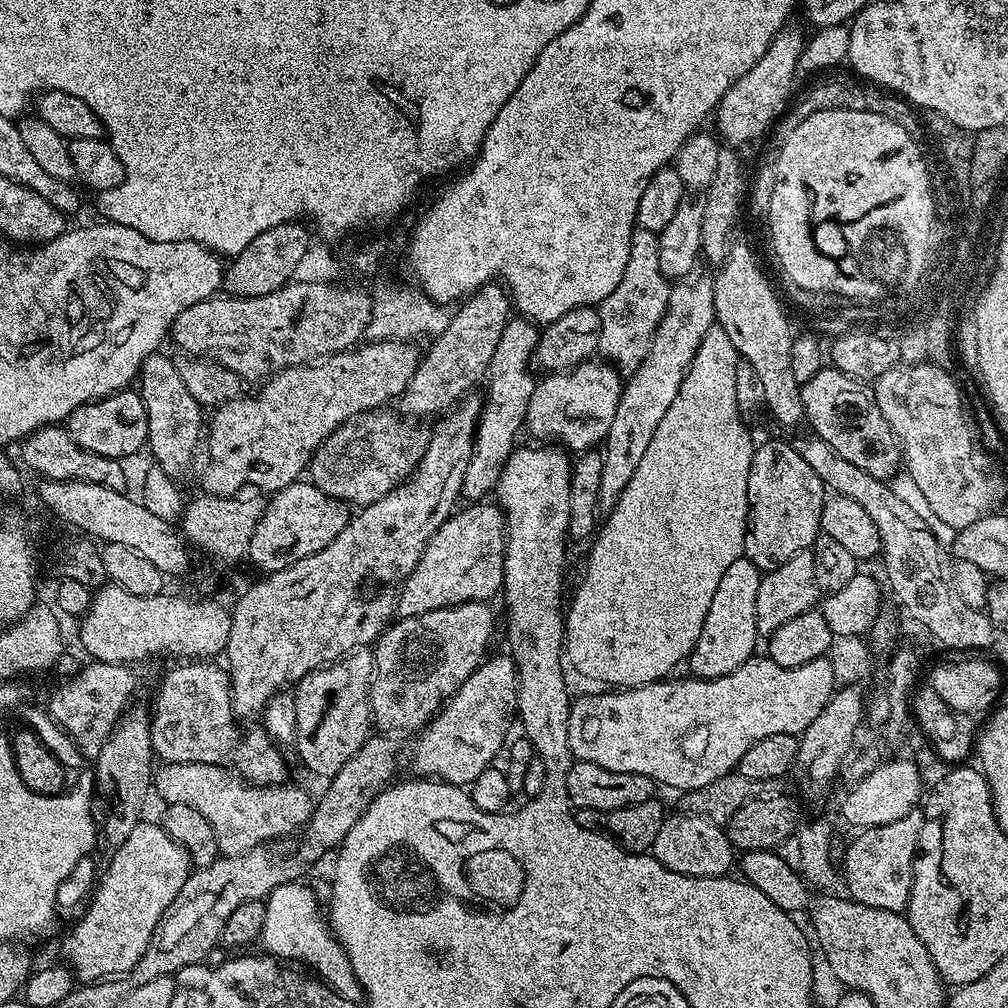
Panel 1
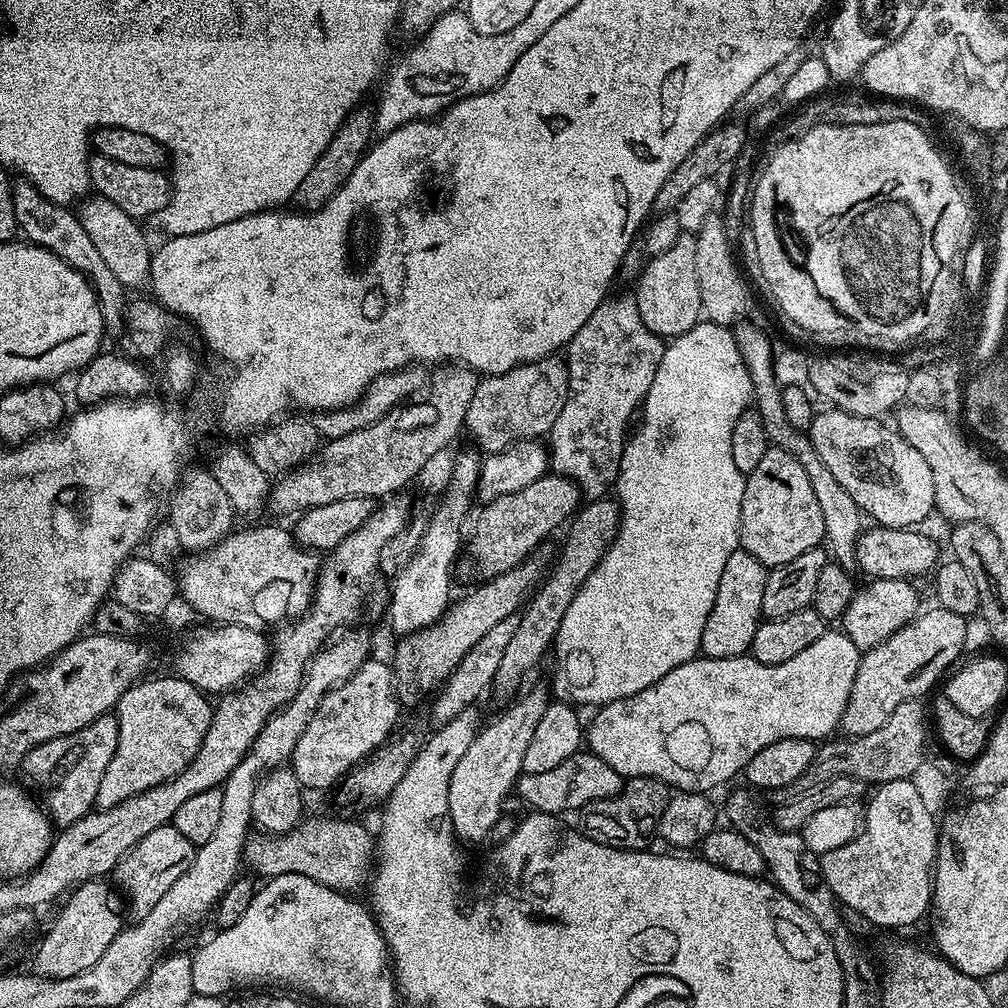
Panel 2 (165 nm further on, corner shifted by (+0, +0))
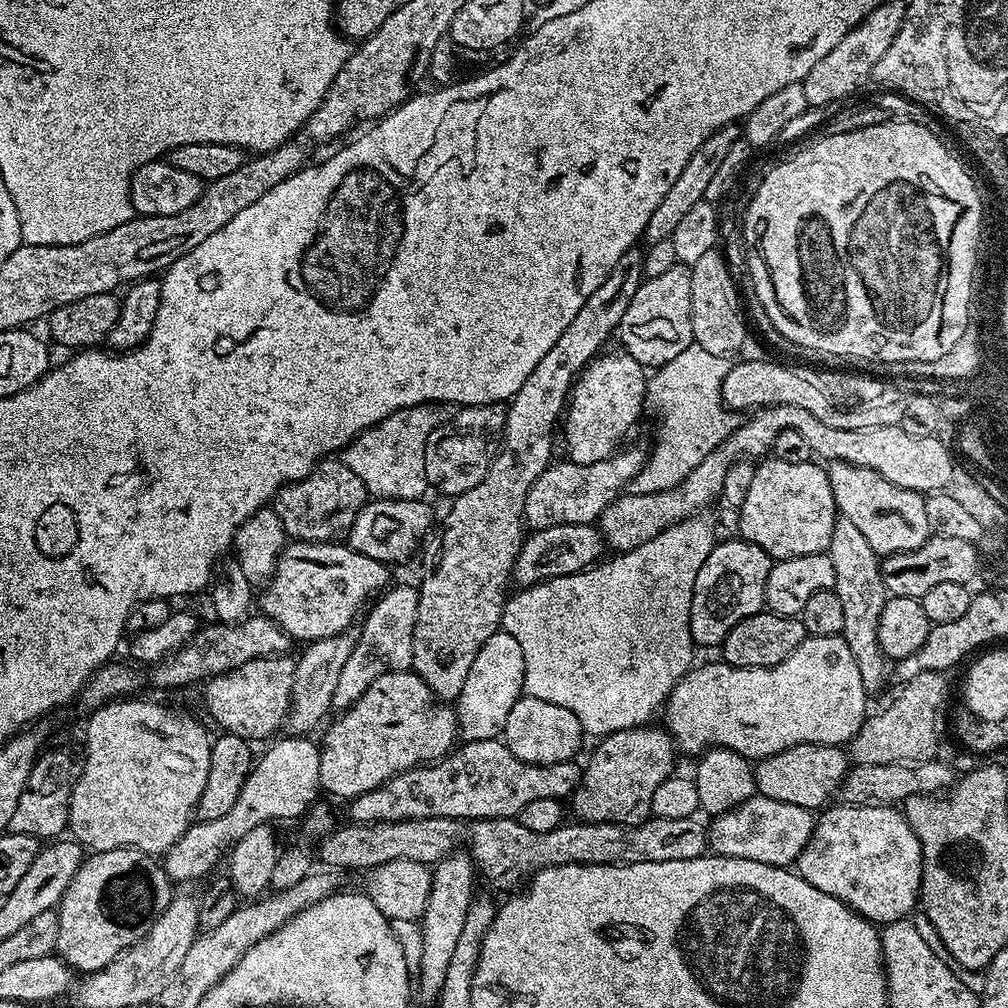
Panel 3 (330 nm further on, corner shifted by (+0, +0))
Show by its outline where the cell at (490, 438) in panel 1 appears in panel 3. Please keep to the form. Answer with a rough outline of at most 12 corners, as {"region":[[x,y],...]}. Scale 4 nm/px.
{"region":[[419,591],[376,601],[338,678],[333,709],[374,679],[409,671]]}

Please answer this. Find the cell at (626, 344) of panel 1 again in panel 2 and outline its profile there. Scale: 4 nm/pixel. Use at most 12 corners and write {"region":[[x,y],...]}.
{"region":[[633,297],[568,344],[548,435],[587,501],[615,483],[666,347]]}

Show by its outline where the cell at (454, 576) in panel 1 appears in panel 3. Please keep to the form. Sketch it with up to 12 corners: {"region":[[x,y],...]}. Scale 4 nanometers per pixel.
{"region":[[645,449],[549,464],[526,494],[535,530],[599,521]]}

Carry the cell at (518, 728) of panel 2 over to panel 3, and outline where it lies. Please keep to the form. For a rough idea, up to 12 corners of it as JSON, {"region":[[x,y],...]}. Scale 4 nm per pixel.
{"region":[[467,851],[432,868],[419,921],[421,990],[436,998],[478,873]]}

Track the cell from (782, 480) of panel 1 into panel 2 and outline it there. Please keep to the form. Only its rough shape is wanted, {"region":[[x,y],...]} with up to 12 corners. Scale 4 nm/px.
{"region":[[770,446],[747,473],[740,548],[771,570],[825,543],[806,470]]}

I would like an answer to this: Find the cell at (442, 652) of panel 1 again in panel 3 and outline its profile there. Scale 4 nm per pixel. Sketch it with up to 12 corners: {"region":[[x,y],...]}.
{"region":[[593,523],[535,529],[511,581],[526,589],[603,557]]}

